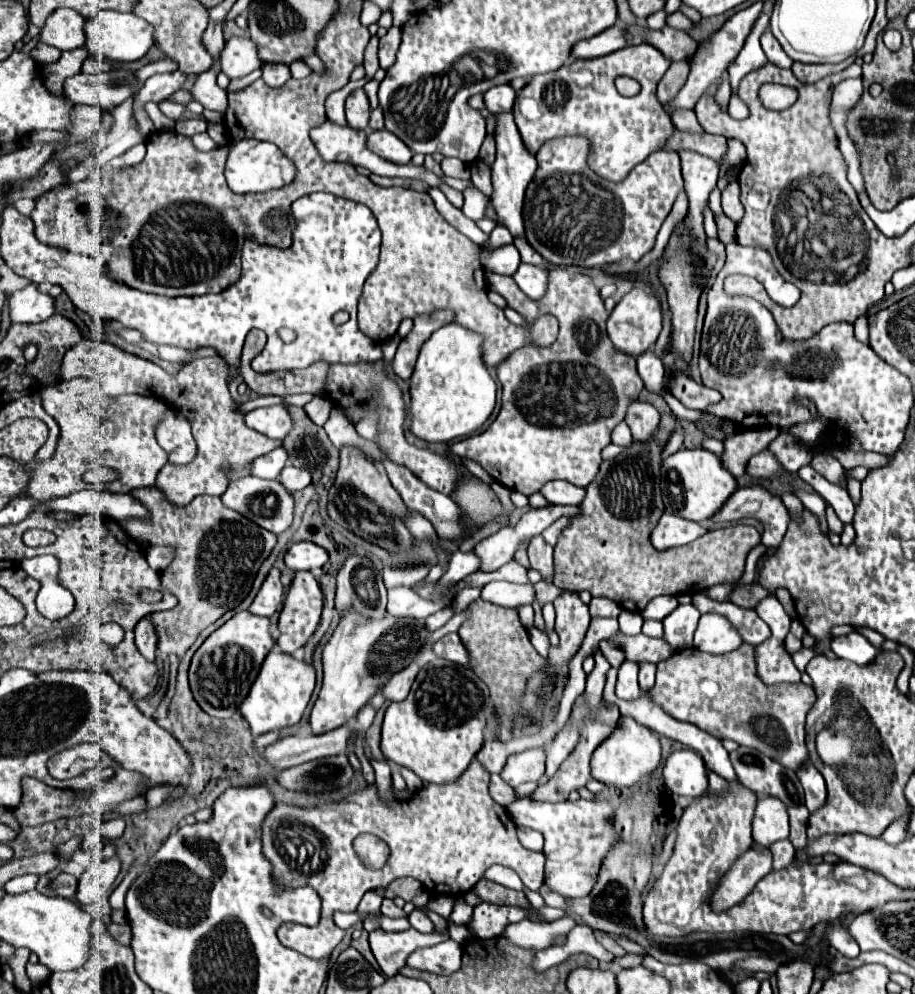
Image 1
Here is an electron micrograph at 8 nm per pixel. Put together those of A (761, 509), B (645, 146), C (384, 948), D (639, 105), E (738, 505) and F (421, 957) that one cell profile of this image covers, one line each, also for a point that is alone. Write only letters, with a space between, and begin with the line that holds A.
A E
B D
C
F

